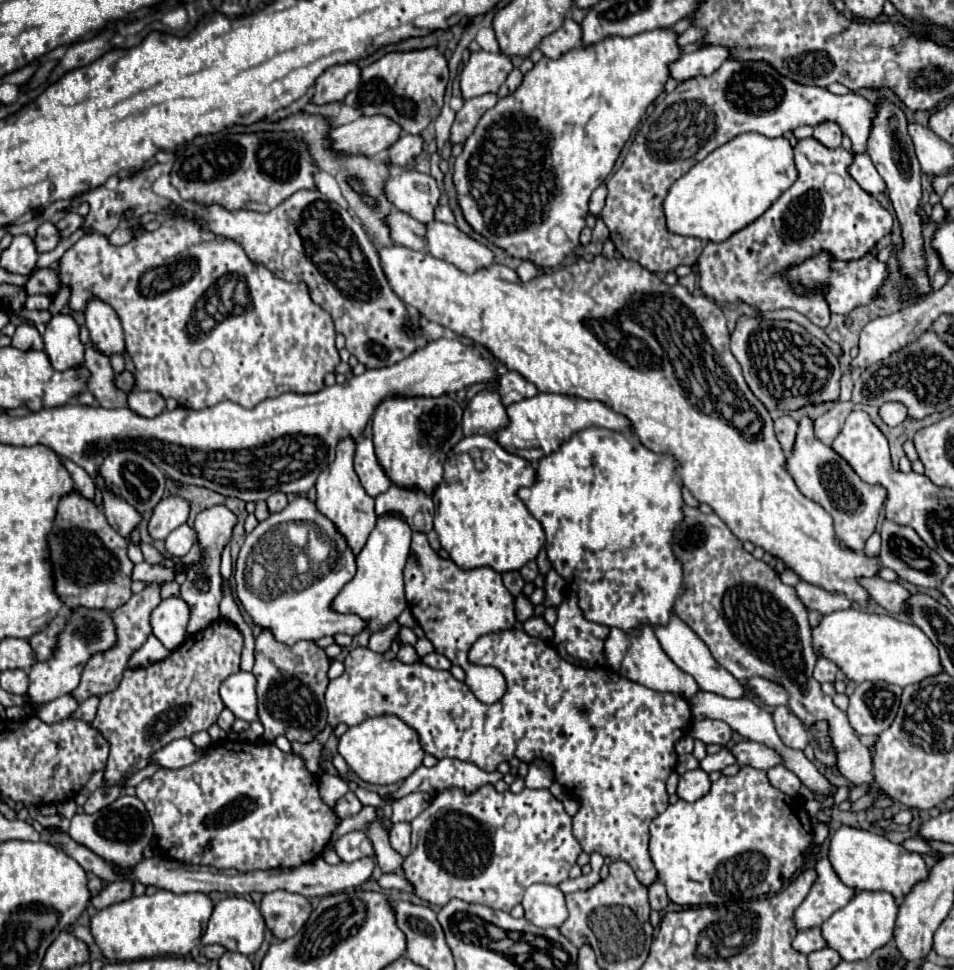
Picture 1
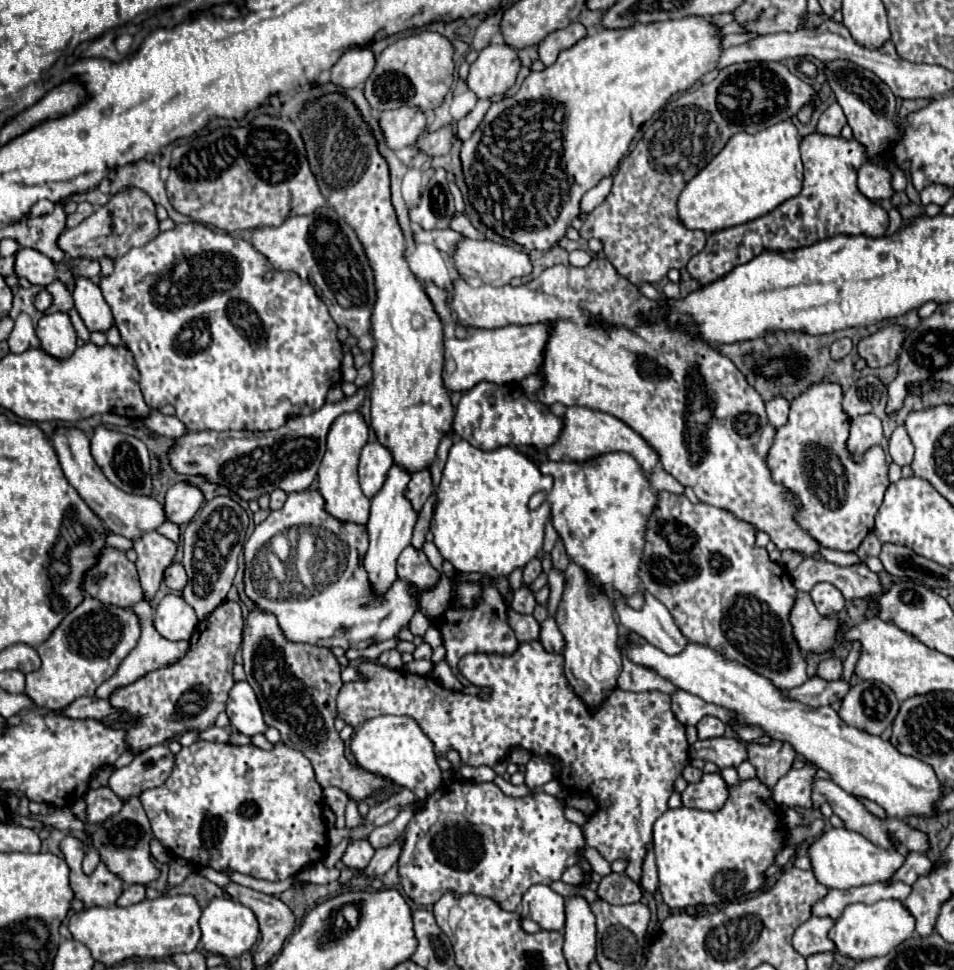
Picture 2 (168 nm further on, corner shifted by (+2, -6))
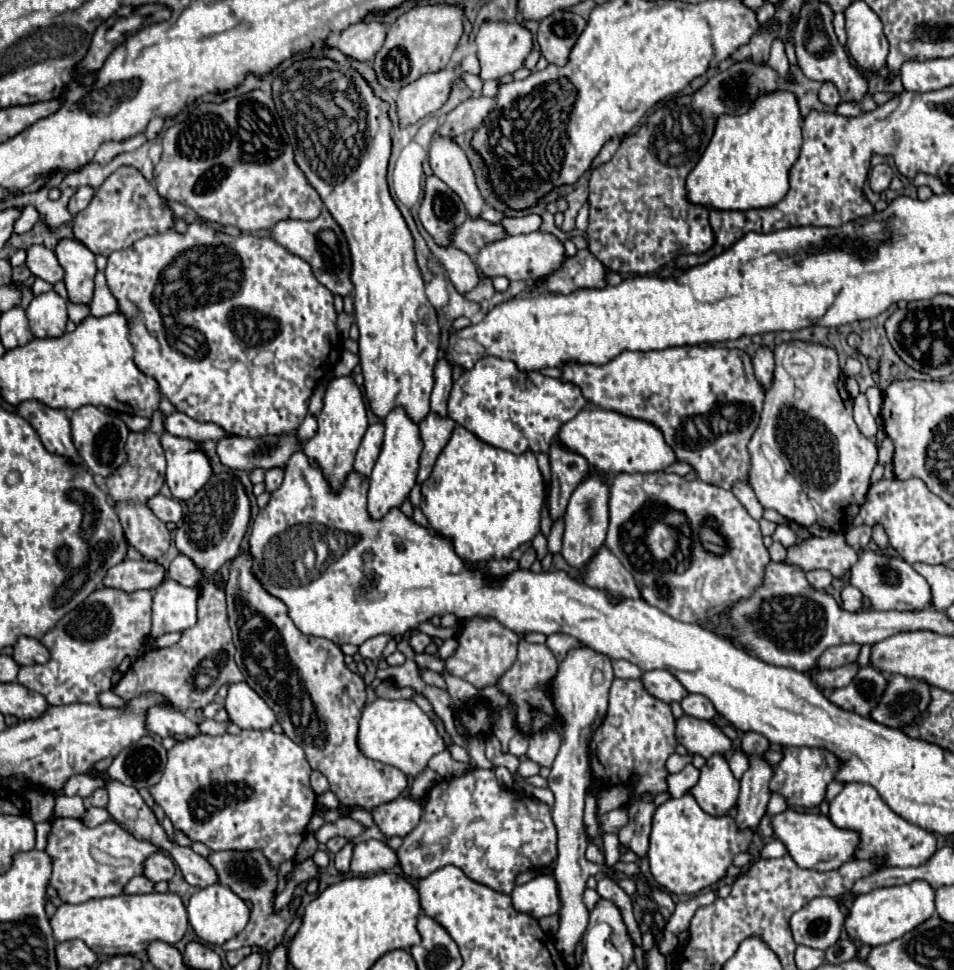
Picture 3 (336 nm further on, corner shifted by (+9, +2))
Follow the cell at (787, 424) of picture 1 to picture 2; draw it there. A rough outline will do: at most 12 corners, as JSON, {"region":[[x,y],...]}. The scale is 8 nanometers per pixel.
{"region":[[773,398],[767,404],[767,416],[773,428],[789,420],[789,402]]}

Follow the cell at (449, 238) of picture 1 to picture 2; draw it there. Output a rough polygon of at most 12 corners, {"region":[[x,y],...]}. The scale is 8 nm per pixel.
{"region":[[459,240],[463,278],[491,286],[531,274],[529,256],[489,240]]}

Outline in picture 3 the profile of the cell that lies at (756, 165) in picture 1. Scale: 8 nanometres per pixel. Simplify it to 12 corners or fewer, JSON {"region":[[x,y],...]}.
{"region":[[796,94],[722,114],[688,198],[776,206],[800,146]]}

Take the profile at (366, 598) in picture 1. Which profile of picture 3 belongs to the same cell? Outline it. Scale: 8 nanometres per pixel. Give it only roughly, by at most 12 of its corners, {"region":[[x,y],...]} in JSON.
{"region":[[404,408],[384,418],[370,474],[374,520],[408,498],[424,448]]}

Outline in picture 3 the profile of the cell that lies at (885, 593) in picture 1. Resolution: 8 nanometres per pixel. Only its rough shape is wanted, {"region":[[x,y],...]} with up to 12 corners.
{"region":[[844,534],[810,536],[786,562],[840,578],[856,562]]}

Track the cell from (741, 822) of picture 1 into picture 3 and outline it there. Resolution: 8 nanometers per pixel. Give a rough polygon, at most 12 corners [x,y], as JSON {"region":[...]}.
{"region":[[692,794],[652,818],[656,884],[678,896],[716,884],[748,850],[734,812]]}

